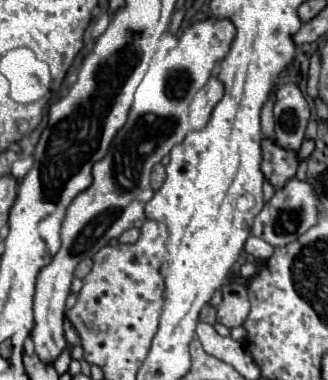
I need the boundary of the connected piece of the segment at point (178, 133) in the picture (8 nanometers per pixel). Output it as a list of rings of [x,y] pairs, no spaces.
[[[206,19],[188,27],[178,45],[166,53],[166,57],[154,61],[134,93],[134,103],[128,113],[126,125],[116,133],[108,155],[94,163],[92,185],[82,191],[68,207],[66,219],[62,223],[62,247],[54,259],[42,267],[36,281],[34,295],[34,329],[32,341],[36,355],[44,363],[52,363],[64,347],[64,303],[70,293],[70,283],[74,279],[74,267],[84,259],[92,257],[110,239],[118,239],[130,227],[142,227],[146,221],[144,205],[152,199],[154,191],[150,187],[150,171],[162,161],[170,149],[186,137],[188,127],[188,107],[198,89],[206,85],[212,69],[226,57],[236,29],[226,19]]]

